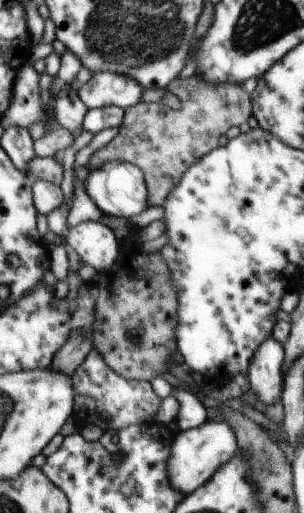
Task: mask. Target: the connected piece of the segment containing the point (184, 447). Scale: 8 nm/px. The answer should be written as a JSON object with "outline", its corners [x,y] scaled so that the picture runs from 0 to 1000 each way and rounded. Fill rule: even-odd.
{"outline":[[[724,817],[678,821],[655,832],[582,840],[566,867],[566,895],[553,899],[553,930],[566,949],[605,967],[638,961],[661,945],[678,943],[766,889],[776,887],[776,844],[750,823]]]}

